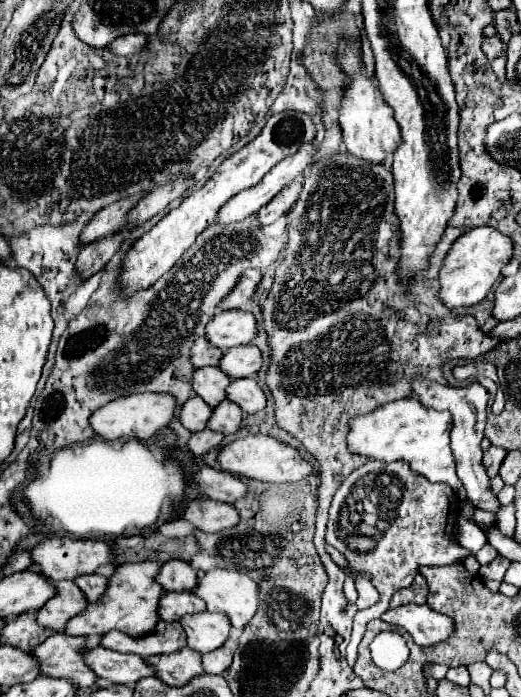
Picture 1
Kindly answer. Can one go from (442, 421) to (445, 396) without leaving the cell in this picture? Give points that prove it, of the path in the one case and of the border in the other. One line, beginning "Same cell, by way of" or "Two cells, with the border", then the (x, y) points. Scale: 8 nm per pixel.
Two cells, with the border (425, 407), (427, 409), (445, 410), (451, 413), (451, 417), (453, 417), (453, 427), (451, 427), (451, 433), (449, 433), (451, 439)

